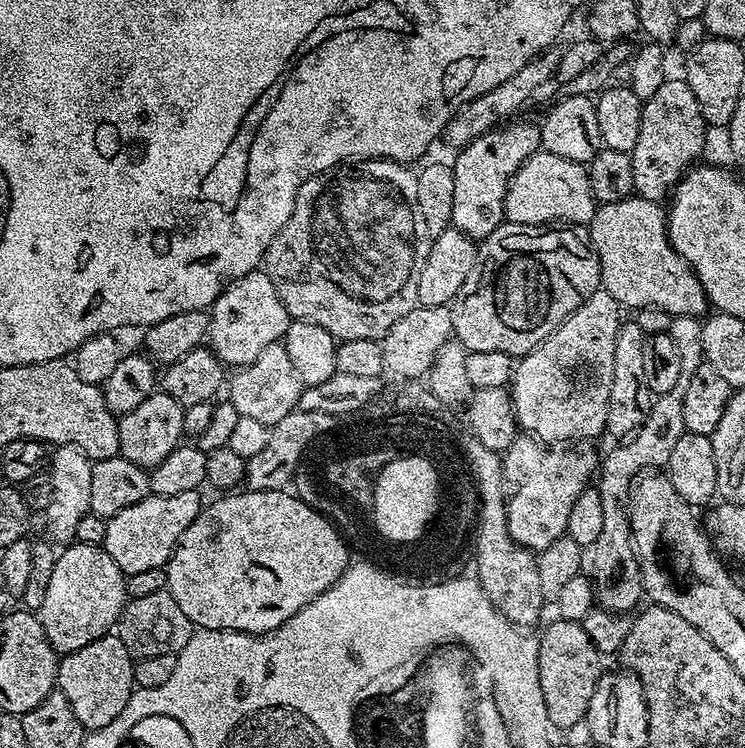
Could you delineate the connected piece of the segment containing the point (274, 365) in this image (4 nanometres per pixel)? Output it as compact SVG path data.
M281 342L266 346L266 350L262 350L254 362L235 369L227 377L226 400L234 406L234 410L238 410L240 416L254 418L257 422L271 426L282 422L286 414L299 409L300 396L305 387L298 378L298 370L294 370L294 365L290 362L290 354L286 354L286 346Z

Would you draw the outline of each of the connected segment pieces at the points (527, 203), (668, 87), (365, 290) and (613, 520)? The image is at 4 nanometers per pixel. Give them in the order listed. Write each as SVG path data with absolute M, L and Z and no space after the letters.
M541 150L514 174L506 190L504 219L510 224L552 226L559 222L564 226L587 226L592 223L597 207L587 167Z
M683 78L664 80L661 88L649 100L643 101L643 105L638 142L630 153L634 166L634 192L637 196L660 202L664 195L665 199L675 189L685 172L701 159L706 125L702 110L698 110L698 98L694 98L694 90L690 90Z
M358 160L337 164L335 168L319 172L311 176L298 190L294 198L294 210L290 218L282 226L280 233L270 242L262 261L262 271L274 282L282 302L286 306L289 317L292 320L305 320L322 326L337 342L341 340L353 340L354 338L370 338L371 340L383 340L384 335L410 310L417 308L418 277L422 275L422 266L426 266L426 258L430 254L430 246L433 237L428 235L426 222L422 222L422 214L418 211L418 182L416 172L409 165L400 164L396 160Z
M673 316L668 333L670 338L674 338L674 346L678 346L678 354L682 358L682 374L678 374L678 382L672 389L666 390L666 394L653 399L650 414L646 414L646 422L640 424L631 439L617 443L620 445L610 449L608 457L605 460L603 457L598 464L598 487L602 498L602 534L598 534L598 539L584 549L582 572L592 584L596 604L608 612L628 614L640 599L645 599L640 558L632 541L632 490L641 474L649 470L663 469L670 462L670 454L678 443L678 438L682 438L685 432L686 418L682 410L686 403L686 390L694 378L694 370L698 370L698 366L705 363L701 317Z

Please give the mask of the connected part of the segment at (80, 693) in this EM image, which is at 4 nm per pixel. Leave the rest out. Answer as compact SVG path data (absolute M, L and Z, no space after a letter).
M109 634L82 646L82 650L65 652L56 666L56 688L66 694L66 702L74 709L74 716L88 732L97 732L102 726L110 726L130 702L134 685L132 666L134 657L122 646L122 638Z

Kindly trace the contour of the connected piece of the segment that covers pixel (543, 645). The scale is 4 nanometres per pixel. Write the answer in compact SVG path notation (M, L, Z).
M559 618L553 620L553 624L538 636L538 676L542 698L546 698L549 725L553 729L565 730L587 717L590 698L594 698L594 690L602 675L602 655L580 622Z

